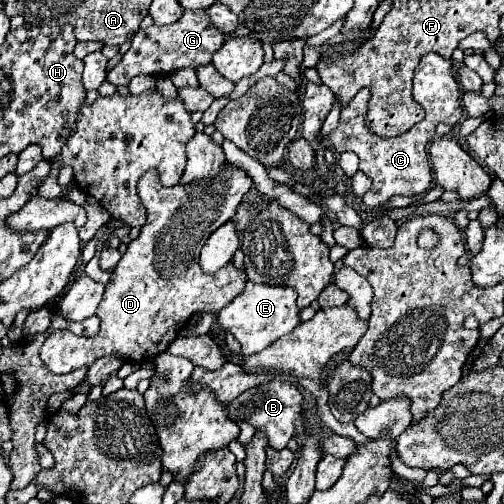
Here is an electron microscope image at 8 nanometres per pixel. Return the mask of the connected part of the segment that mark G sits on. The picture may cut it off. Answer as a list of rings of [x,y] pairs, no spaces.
[[[184,10],[182,18],[170,26],[150,26],[146,30],[138,30],[132,38],[130,50],[122,56],[120,64],[108,72],[108,82],[114,86],[128,86],[130,80],[138,74],[146,76],[170,76],[180,68],[200,68],[212,64],[212,54],[222,46],[224,34],[210,26],[206,12]]]

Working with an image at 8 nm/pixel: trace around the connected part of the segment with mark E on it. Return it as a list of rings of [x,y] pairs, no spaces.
[[[246,282],[246,288],[236,296],[228,306],[218,312],[218,326],[224,332],[230,332],[244,348],[244,354],[256,354],[274,344],[278,338],[290,334],[298,326],[298,308],[296,296],[290,288],[274,288],[264,284]]]

